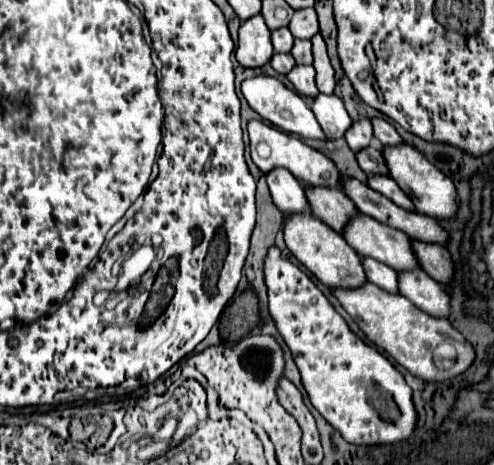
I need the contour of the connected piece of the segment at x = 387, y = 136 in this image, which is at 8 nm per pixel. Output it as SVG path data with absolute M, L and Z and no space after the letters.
M374 117L372 119L372 129L374 129L374 137L380 141L380 145L398 145L398 143L402 143L402 137L398 135L398 131L384 119Z

